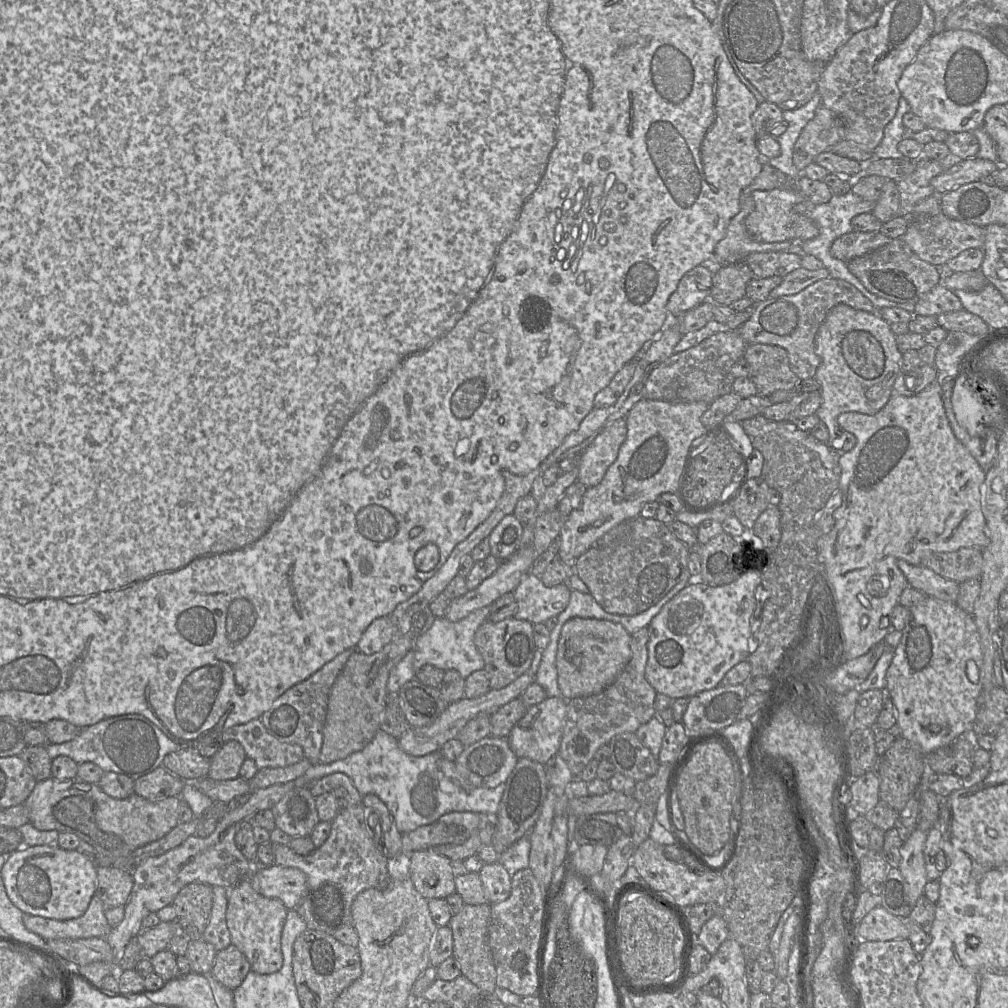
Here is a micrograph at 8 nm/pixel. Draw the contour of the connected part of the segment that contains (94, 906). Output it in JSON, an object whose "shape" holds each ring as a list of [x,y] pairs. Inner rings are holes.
{"shape":[[[94,894],[86,912],[78,918],[55,920],[24,914],[23,924],[29,931],[45,940],[92,937],[106,939],[113,928],[105,917],[106,909],[103,902]]]}

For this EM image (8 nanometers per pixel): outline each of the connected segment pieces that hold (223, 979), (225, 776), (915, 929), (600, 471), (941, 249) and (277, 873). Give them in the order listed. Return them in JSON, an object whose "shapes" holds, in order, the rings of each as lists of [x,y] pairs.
{"shapes":[[[[233,944],[216,953],[212,976],[223,986],[235,990],[251,971],[251,966],[245,955]]],[[[227,741],[210,759],[207,777],[217,781],[235,779],[239,777],[241,765],[246,758],[245,750],[239,742]]],[[[921,895],[906,919],[909,930],[908,940],[914,951],[921,955],[931,941],[931,931],[936,914],[936,903]]],[[[626,420],[605,426],[577,459],[577,481],[587,488],[598,485],[615,462],[627,434]]],[[[937,215],[911,217],[901,238],[921,260],[939,267],[971,248],[983,248],[985,243],[984,227],[968,224],[945,216]]],[[[254,863],[250,881],[256,892],[279,899],[288,910],[295,909],[307,893],[306,876],[297,868],[277,864],[259,867],[258,863]]]]}

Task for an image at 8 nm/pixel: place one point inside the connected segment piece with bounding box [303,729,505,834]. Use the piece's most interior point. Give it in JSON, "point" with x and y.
{"point":[417,790]}

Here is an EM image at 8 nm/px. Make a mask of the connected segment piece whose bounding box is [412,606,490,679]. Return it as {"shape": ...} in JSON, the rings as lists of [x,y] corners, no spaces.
{"shape":[[[484,606],[457,622],[442,618],[435,618],[430,628],[414,639],[413,668],[416,672],[421,666],[431,664],[443,671],[455,670],[464,679],[477,670],[484,669],[484,660],[474,643],[476,630],[489,616],[490,607]]]}

